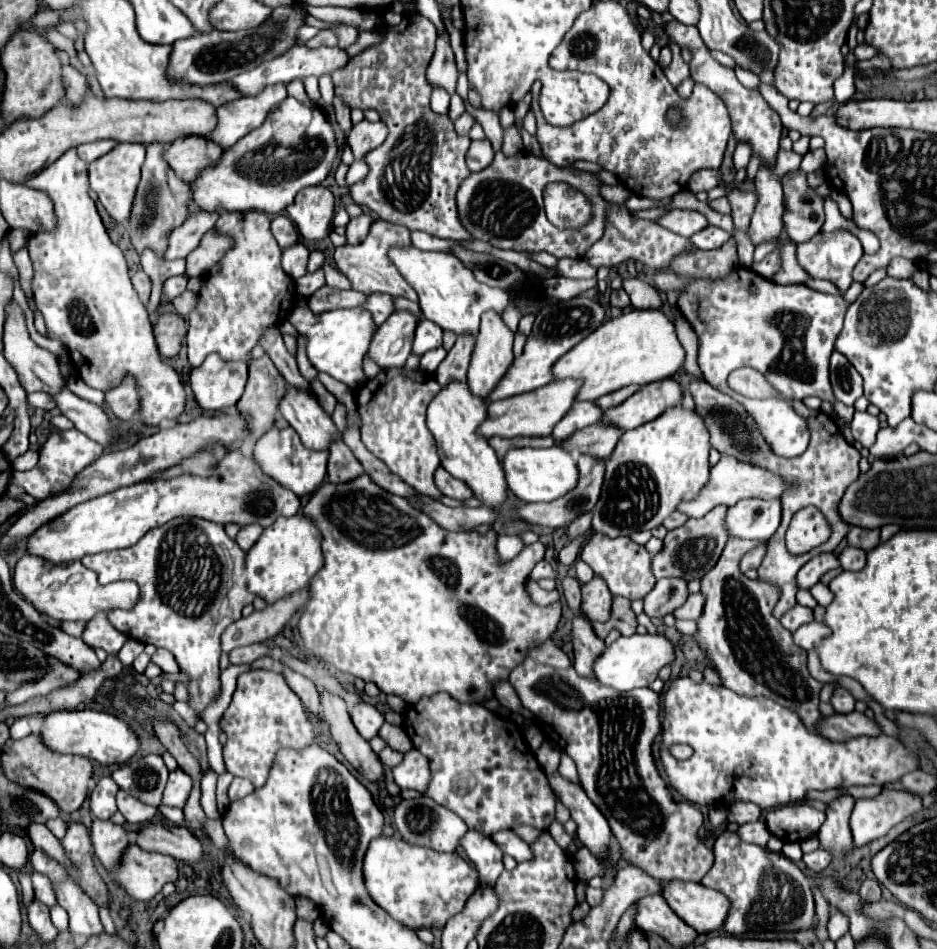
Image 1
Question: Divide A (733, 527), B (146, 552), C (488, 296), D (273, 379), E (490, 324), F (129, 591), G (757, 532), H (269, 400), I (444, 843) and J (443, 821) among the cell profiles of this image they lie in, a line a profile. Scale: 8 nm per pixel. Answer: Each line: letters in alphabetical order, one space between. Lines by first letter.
A G
B
C
D H
E
F
I J

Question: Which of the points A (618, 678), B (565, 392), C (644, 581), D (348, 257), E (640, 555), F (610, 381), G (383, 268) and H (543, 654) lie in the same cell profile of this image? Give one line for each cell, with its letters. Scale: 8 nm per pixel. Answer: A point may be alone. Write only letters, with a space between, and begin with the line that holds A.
A
B
C E
D G
F
H

